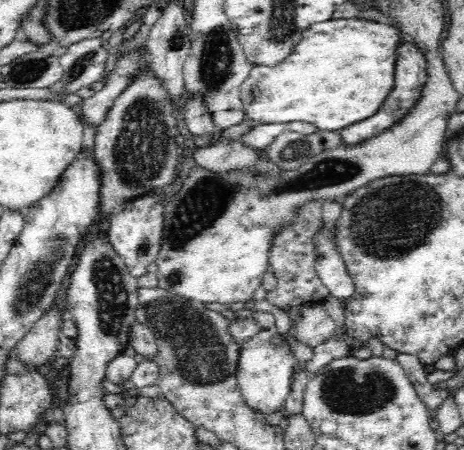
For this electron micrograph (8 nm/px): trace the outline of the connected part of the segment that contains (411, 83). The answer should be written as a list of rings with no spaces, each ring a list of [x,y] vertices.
[[[400,32],[397,42],[396,68],[394,71],[394,86],[391,86],[390,92],[381,102],[380,108],[372,113],[372,116],[359,120],[354,124],[349,124],[346,128],[340,130],[341,140],[346,144],[355,145],[360,141],[372,138],[384,129],[390,128],[396,121],[399,121],[418,100],[422,87],[428,74],[426,73],[426,58],[419,48],[413,46],[412,37]]]

